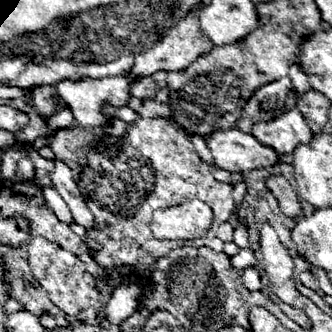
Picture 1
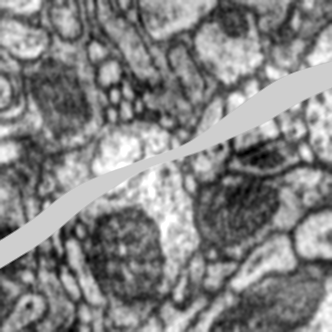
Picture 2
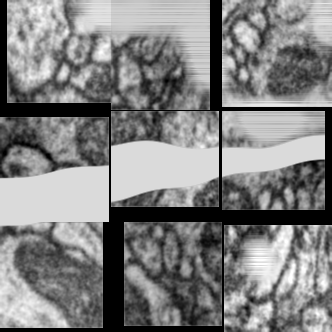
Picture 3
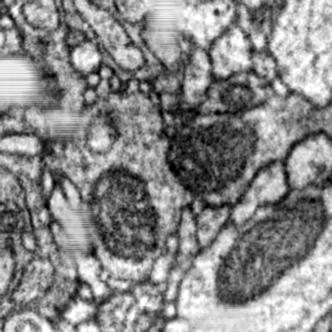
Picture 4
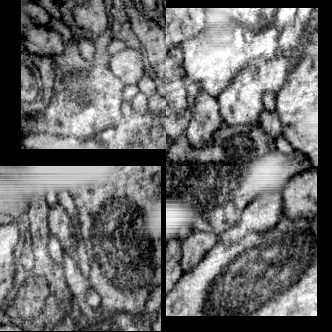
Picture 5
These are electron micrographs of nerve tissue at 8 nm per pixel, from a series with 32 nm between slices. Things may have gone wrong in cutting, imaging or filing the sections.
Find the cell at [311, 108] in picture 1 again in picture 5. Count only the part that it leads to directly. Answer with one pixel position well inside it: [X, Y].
[270, 123]

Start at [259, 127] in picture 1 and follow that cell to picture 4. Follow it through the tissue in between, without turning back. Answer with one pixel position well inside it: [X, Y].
[231, 54]

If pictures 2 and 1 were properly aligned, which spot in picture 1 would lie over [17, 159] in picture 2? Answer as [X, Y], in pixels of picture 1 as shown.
[121, 293]

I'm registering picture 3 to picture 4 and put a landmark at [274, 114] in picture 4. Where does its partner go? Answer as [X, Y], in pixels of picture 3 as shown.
[60, 121]

